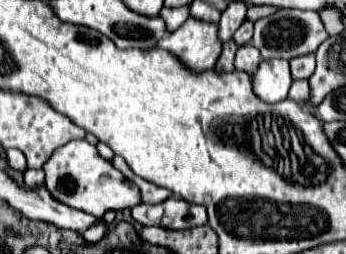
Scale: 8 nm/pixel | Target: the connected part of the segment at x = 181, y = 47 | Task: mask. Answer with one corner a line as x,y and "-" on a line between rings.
190,16
178,30
160,40
160,48
176,54
192,70
202,72
216,64
222,52
222,40
214,22

